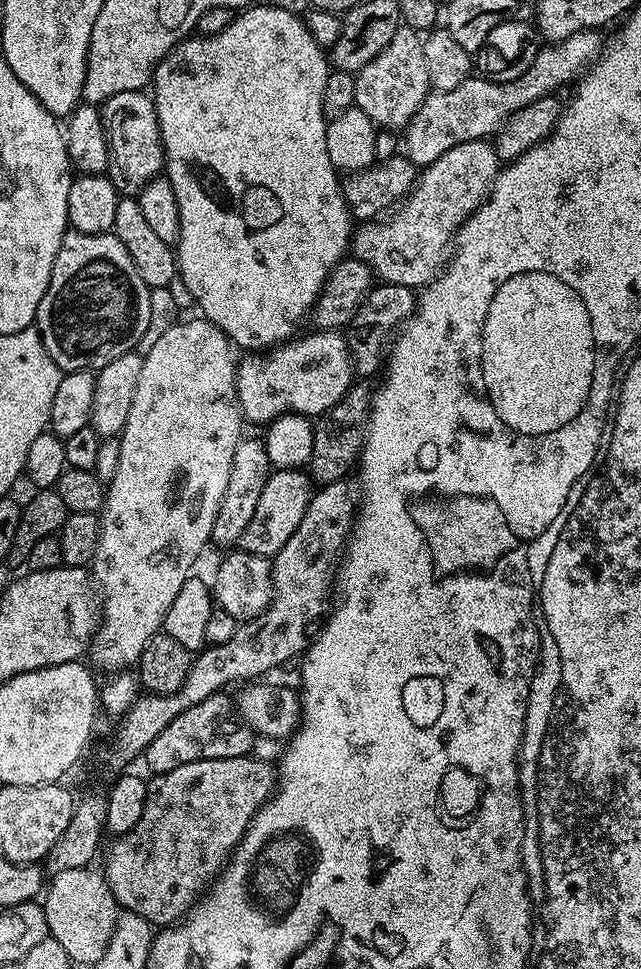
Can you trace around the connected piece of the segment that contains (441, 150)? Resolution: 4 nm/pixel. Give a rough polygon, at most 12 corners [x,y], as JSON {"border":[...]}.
{"border":[[596,30],[545,43],[514,82],[429,91],[403,151],[427,166],[491,137],[600,55]]}

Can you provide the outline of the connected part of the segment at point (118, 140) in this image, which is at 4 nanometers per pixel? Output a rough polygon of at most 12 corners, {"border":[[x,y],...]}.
{"border":[[126,90],[102,105],[106,175],[135,198],[164,172],[156,101]]}

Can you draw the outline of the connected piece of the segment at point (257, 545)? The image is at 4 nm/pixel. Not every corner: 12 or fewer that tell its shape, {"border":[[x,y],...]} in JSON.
{"border":[[273,471],[239,551],[273,557],[306,514],[313,481]]}

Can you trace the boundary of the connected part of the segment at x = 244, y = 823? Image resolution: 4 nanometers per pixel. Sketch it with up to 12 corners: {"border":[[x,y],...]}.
{"border":[[246,755],[148,780],[106,879],[153,926],[188,915],[278,787]]}

